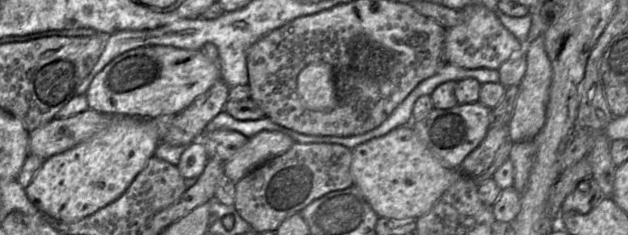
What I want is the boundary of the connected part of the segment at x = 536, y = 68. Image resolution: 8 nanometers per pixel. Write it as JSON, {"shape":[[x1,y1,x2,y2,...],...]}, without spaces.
{"shape":[[539,35,535,40,526,44,526,72,519,84,519,92,511,120,509,122,509,140,512,143,522,143,533,140,546,121,546,111,549,101,549,90,552,80,552,66,545,51,544,36]]}

